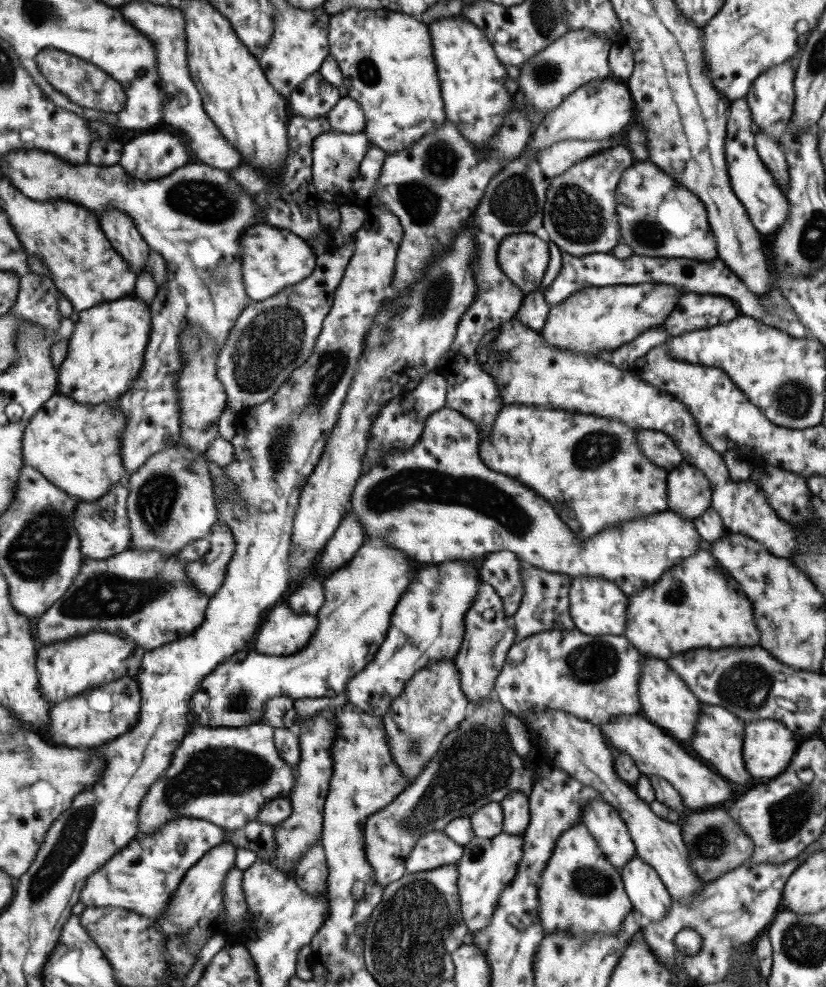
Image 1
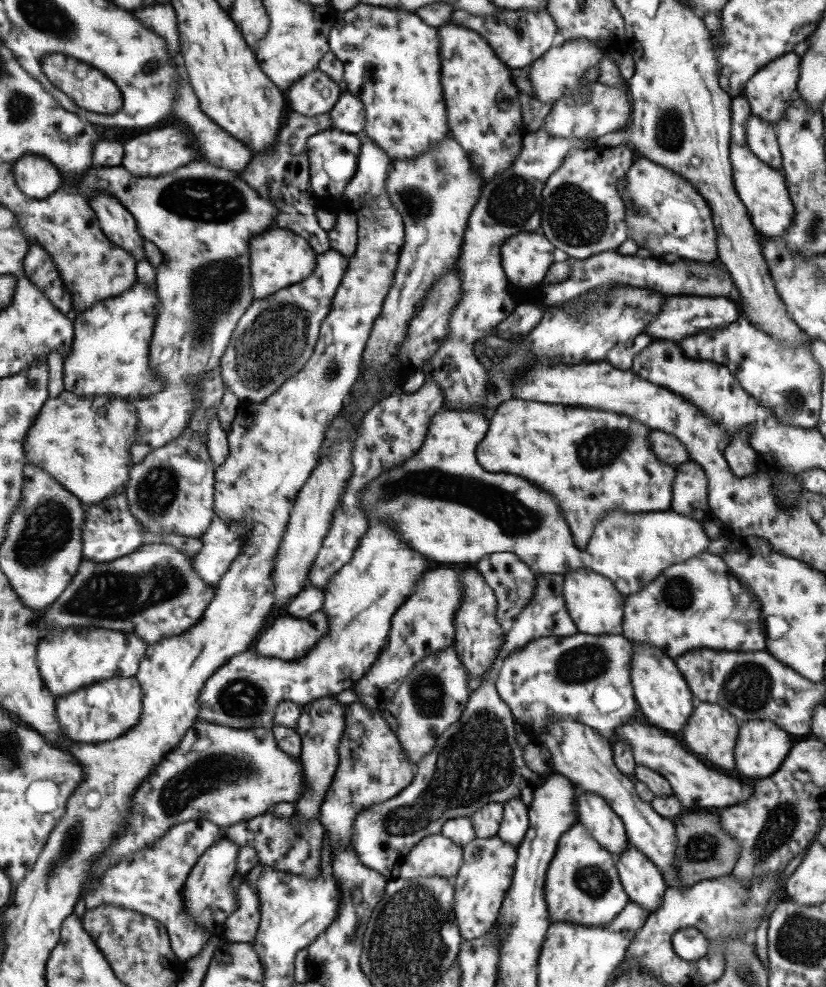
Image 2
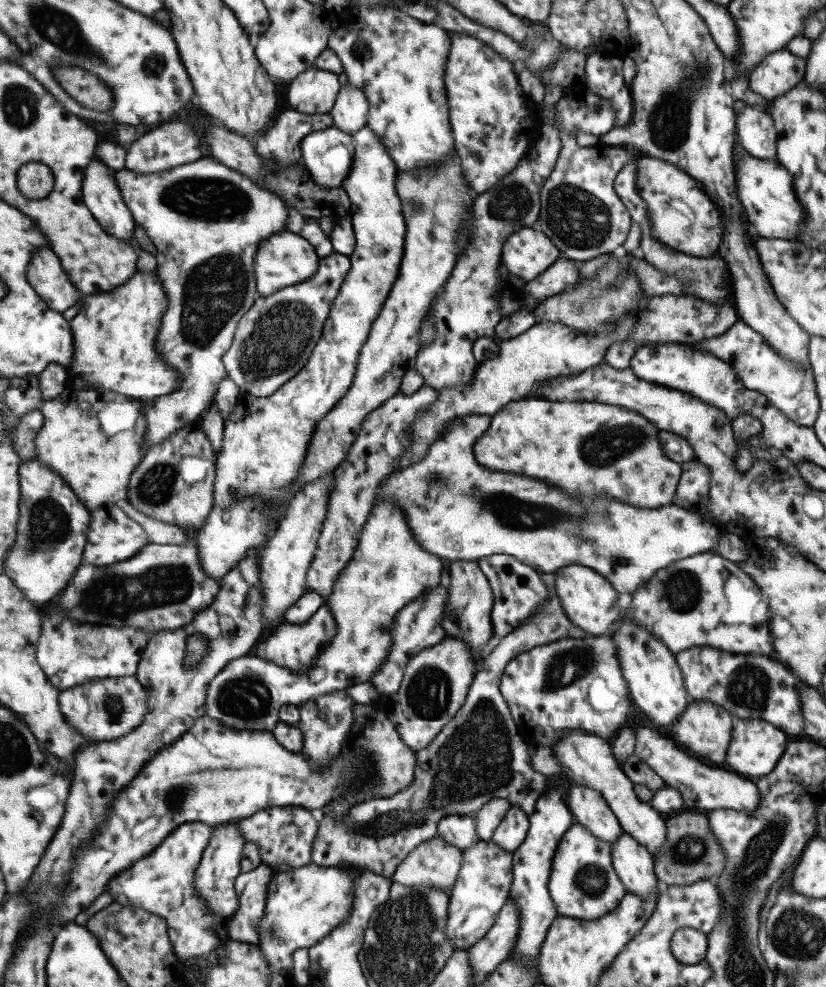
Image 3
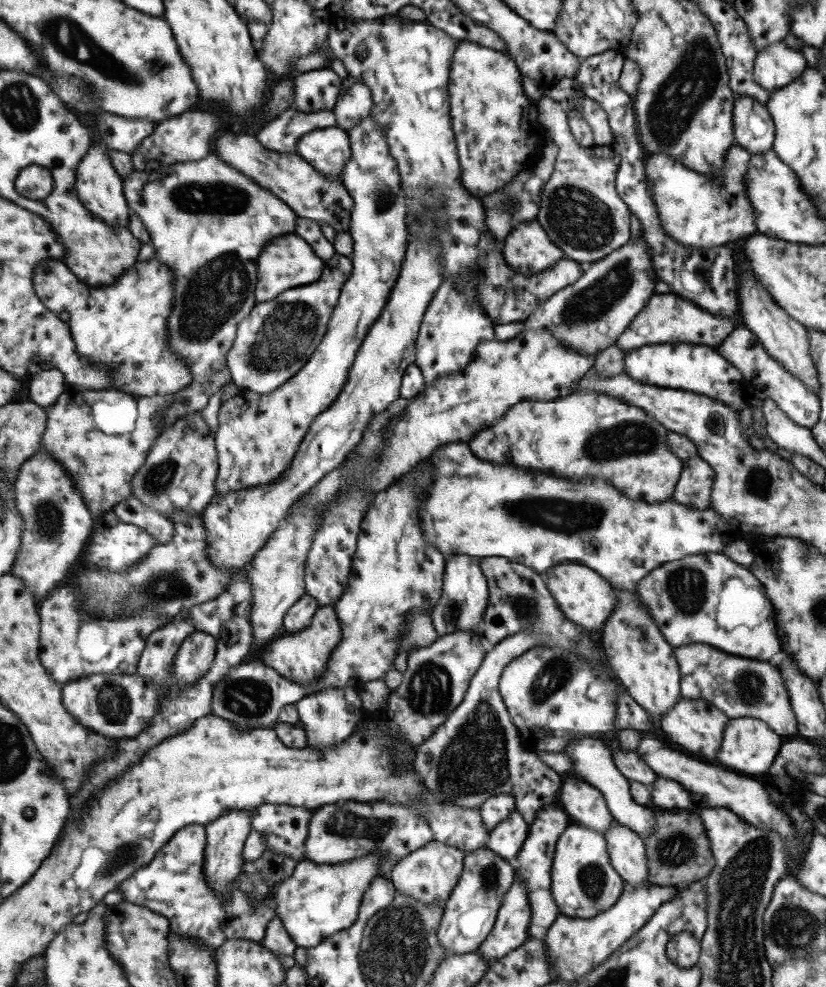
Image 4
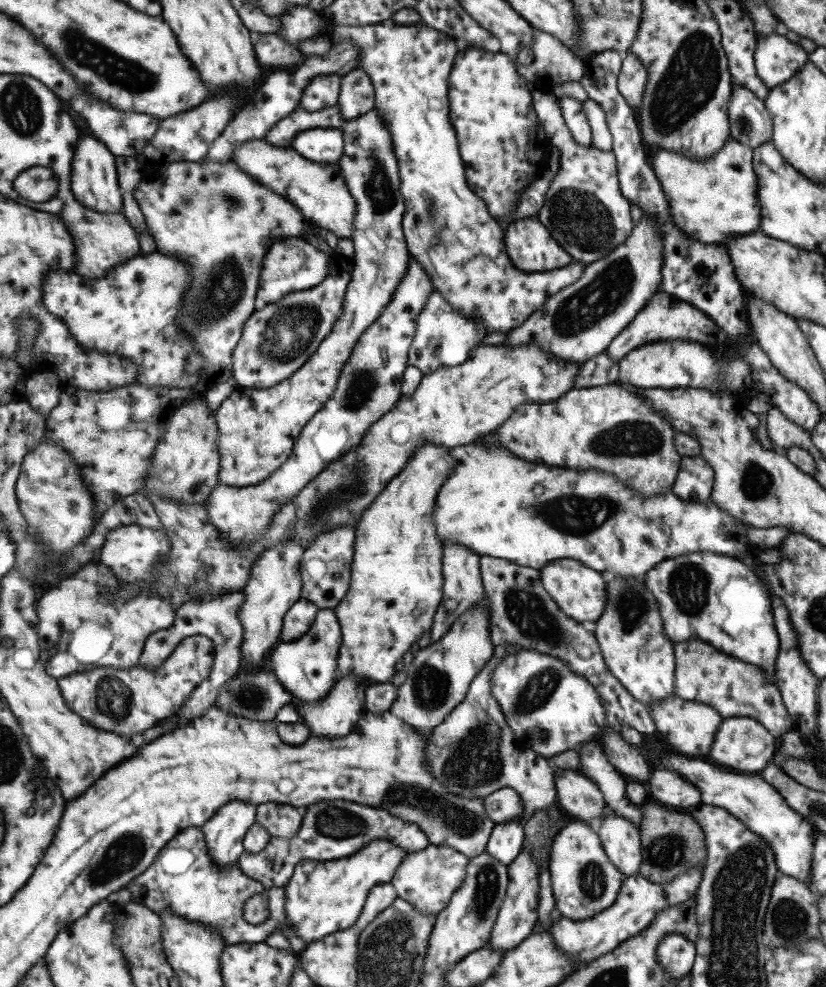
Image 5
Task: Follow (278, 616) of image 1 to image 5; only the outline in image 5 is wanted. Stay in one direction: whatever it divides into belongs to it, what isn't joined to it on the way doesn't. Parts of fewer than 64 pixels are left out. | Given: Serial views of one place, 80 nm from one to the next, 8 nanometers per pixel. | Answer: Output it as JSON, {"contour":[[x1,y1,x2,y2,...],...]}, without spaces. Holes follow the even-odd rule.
{"contour":[[333,609,317,611,312,629,293,642,281,641,269,655,269,666,279,680,296,694,297,701,317,702,332,688,336,678,336,658,341,644,340,623]]}

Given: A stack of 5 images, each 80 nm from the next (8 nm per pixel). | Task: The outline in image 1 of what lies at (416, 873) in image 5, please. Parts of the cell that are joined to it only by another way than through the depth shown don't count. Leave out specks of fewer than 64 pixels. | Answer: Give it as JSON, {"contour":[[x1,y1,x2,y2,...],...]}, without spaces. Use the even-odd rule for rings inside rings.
{"contour":[[428,830,416,839,416,843,404,861,404,870,405,873,415,874,435,870,443,865,456,866,461,856,462,846,455,844,442,830]]}

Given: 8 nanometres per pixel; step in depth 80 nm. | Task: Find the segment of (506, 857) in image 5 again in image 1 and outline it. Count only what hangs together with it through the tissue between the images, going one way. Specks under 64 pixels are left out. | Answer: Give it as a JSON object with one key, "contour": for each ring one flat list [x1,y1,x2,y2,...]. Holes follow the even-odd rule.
{"contour":[[509,792,500,802,502,831,507,834,523,834,529,822,528,796,523,792]]}

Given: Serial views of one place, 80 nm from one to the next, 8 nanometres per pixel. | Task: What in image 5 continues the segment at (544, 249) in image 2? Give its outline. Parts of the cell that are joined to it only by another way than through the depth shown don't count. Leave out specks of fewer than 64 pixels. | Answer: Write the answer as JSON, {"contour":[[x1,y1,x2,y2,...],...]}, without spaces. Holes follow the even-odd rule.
{"contour":[[535,216,511,222,505,230,505,253,515,269,539,273,563,268,572,261,571,257,551,240,549,232]]}

